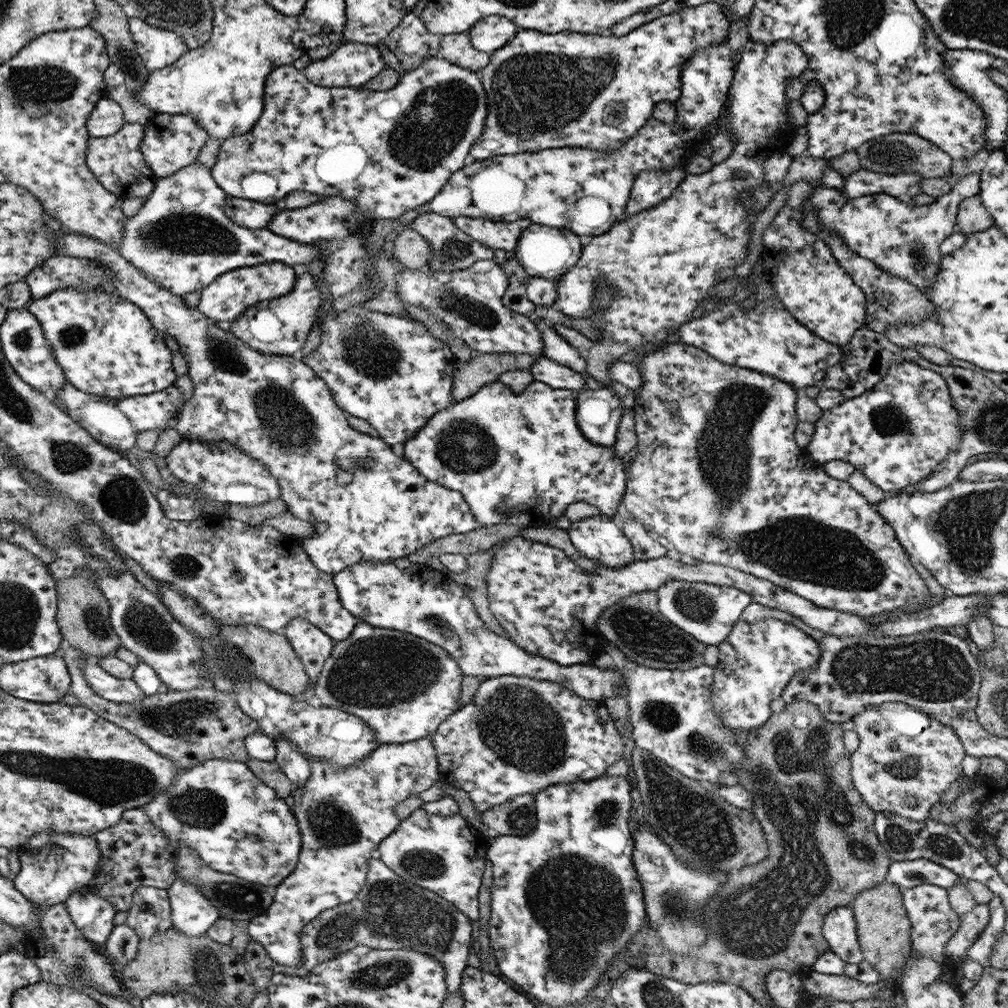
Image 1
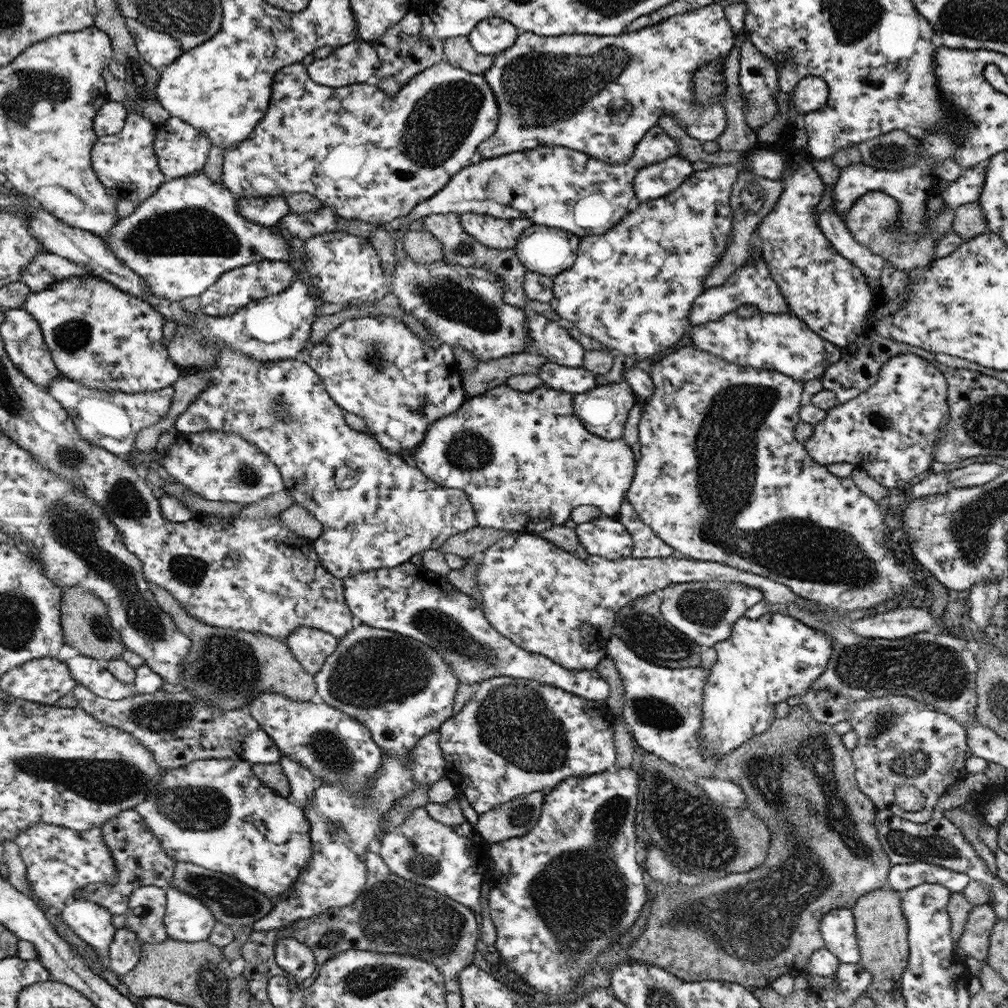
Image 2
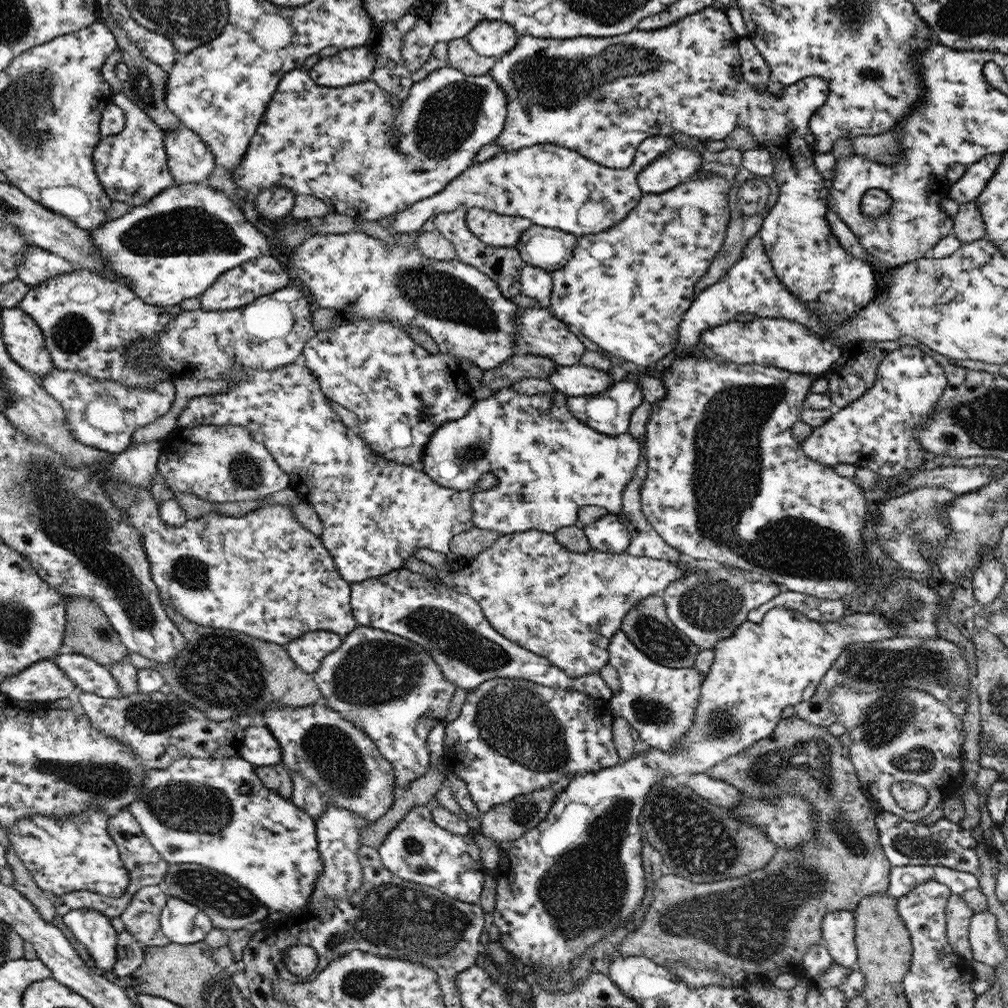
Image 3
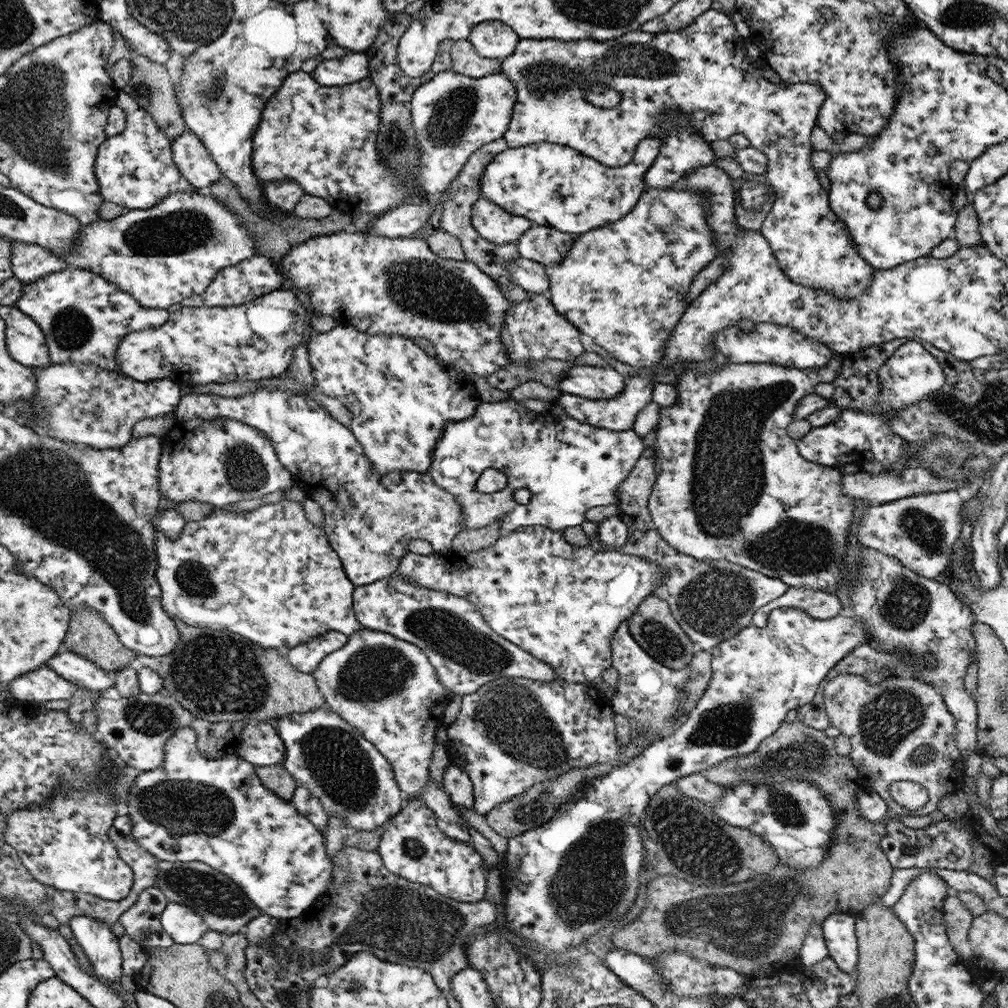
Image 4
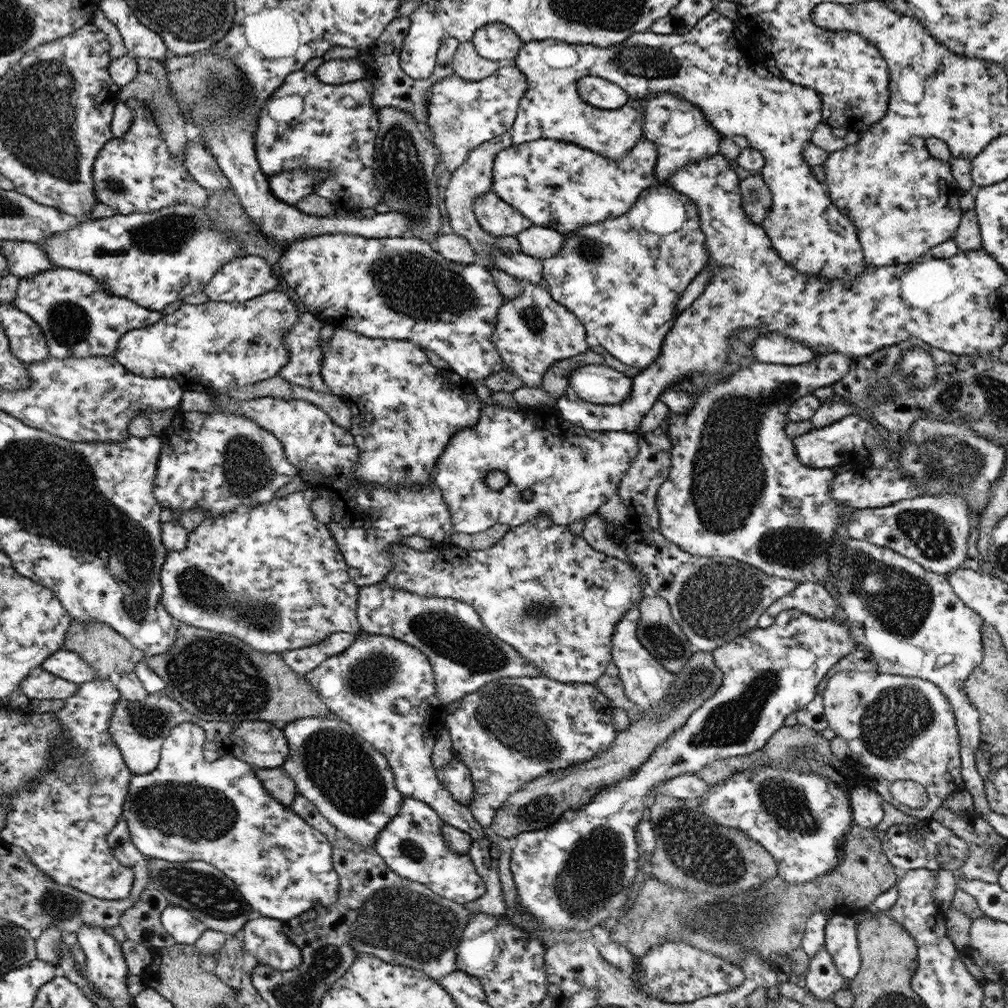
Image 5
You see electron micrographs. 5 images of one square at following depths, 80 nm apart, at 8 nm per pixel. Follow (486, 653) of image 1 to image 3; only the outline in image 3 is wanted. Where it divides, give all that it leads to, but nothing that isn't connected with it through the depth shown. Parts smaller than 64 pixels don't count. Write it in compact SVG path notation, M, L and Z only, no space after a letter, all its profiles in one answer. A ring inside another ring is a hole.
M402 567L350 585L351 607L358 623L408 637L408 640L423 646L428 654L434 655L444 678L456 691L466 690L469 693L488 680L504 678L534 681L546 687L574 689L607 702L611 699L611 689L599 674L572 678L546 660L546 657L522 648L498 632L484 616L482 606L476 599L456 592L448 585L431 581L422 573Z

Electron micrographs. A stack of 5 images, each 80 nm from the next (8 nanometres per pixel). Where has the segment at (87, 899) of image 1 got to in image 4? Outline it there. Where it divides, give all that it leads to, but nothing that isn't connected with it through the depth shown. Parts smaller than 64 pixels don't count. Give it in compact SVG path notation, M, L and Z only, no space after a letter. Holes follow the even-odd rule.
M75 916L69 926L74 938L90 959L94 968L93 975L108 984L109 981L120 981L123 975L121 950L119 938L113 934L111 925L91 916Z

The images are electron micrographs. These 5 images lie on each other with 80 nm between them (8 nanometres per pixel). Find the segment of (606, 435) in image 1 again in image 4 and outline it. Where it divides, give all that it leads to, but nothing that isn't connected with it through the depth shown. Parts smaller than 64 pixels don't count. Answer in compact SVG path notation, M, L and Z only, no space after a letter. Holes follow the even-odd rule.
M650 375L646 377L630 377L626 381L626 387L623 388L622 394L615 396L614 399L590 400L587 397L576 396L562 392L558 403L563 405L564 410L582 424L589 424L596 428L608 429L612 432L624 432L634 427L635 420L640 411L652 402L656 379Z

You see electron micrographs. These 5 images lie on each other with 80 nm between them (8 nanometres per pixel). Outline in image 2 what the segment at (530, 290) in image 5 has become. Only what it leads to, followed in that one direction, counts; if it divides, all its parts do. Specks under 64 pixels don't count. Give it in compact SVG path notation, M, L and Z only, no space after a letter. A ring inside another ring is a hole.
M536 314L531 318L527 318L527 324L531 329L527 352L536 353L550 362L559 365L567 365L572 368L582 367L583 363L586 362L584 348L582 348L574 338L570 338L570 334L568 334L566 330L562 330L562 328L556 324L556 321L552 321L551 318L544 317L540 314Z

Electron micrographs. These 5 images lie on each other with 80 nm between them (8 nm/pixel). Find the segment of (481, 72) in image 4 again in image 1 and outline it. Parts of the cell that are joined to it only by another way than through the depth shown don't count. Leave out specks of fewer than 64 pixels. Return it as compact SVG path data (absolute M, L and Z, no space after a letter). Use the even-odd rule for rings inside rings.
M467 32L447 34L442 36L442 42L437 54L452 64L471 69L472 72L480 73L490 62L491 53L476 50L471 45Z

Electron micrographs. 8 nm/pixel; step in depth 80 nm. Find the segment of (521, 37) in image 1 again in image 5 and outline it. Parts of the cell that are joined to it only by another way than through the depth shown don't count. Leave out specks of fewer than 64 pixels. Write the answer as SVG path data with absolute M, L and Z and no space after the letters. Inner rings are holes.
M715 10L710 11L704 18L701 18L690 32L686 34L660 34L650 30L646 32L635 32L631 34L623 43L613 44L608 48L600 48L598 45L591 44L568 44L562 43L559 40L546 39L539 40L529 43L524 43L522 50L515 56L513 63L520 72L527 76L528 88L525 95L522 98L522 102L519 104L519 112L516 115L515 122L511 126L511 139L513 145L518 146L524 142L532 142L540 139L552 139L552 140L563 140L564 142L571 142L572 144L578 144L580 148L587 148L600 156L607 156L612 160L623 160L625 156L629 154L637 146L640 139L644 138L644 126L645 126L645 108L643 107L643 98L647 98L651 92L671 92L683 100L691 102L696 108L699 108L706 117L706 120L715 128L716 132L720 132L724 137L730 137L733 135L746 137L749 147L754 150L760 151L764 157L765 163L761 168L761 178L764 180L768 190L770 190L772 200L772 208L770 214L766 216L766 219L761 223L763 229L771 238L772 245L780 254L780 258L787 261L792 268L795 268L800 274L807 274L807 276L821 276L821 278L827 278L828 280L853 280L857 276L860 276L867 267L865 258L862 253L862 245L858 241L858 231L854 226L854 223L848 219L848 217L842 215L836 206L832 203L832 200L828 197L828 194L824 192L823 184L818 182L812 174L811 165L808 164L806 156L804 156L804 150L807 148L808 143L811 142L810 138L820 123L822 123L822 101L821 94L816 92L815 89L805 87L801 84L794 84L790 80L786 80L782 76L775 76L770 74L764 66L760 66L754 58L752 58L753 46L748 46L746 38L740 34L738 30L738 23L720 15ZM585 76L599 76L617 84L620 88L623 88L627 95L630 97L628 102L623 107L614 110L602 109L593 107L588 104L587 101L581 96L579 91L580 79Z

